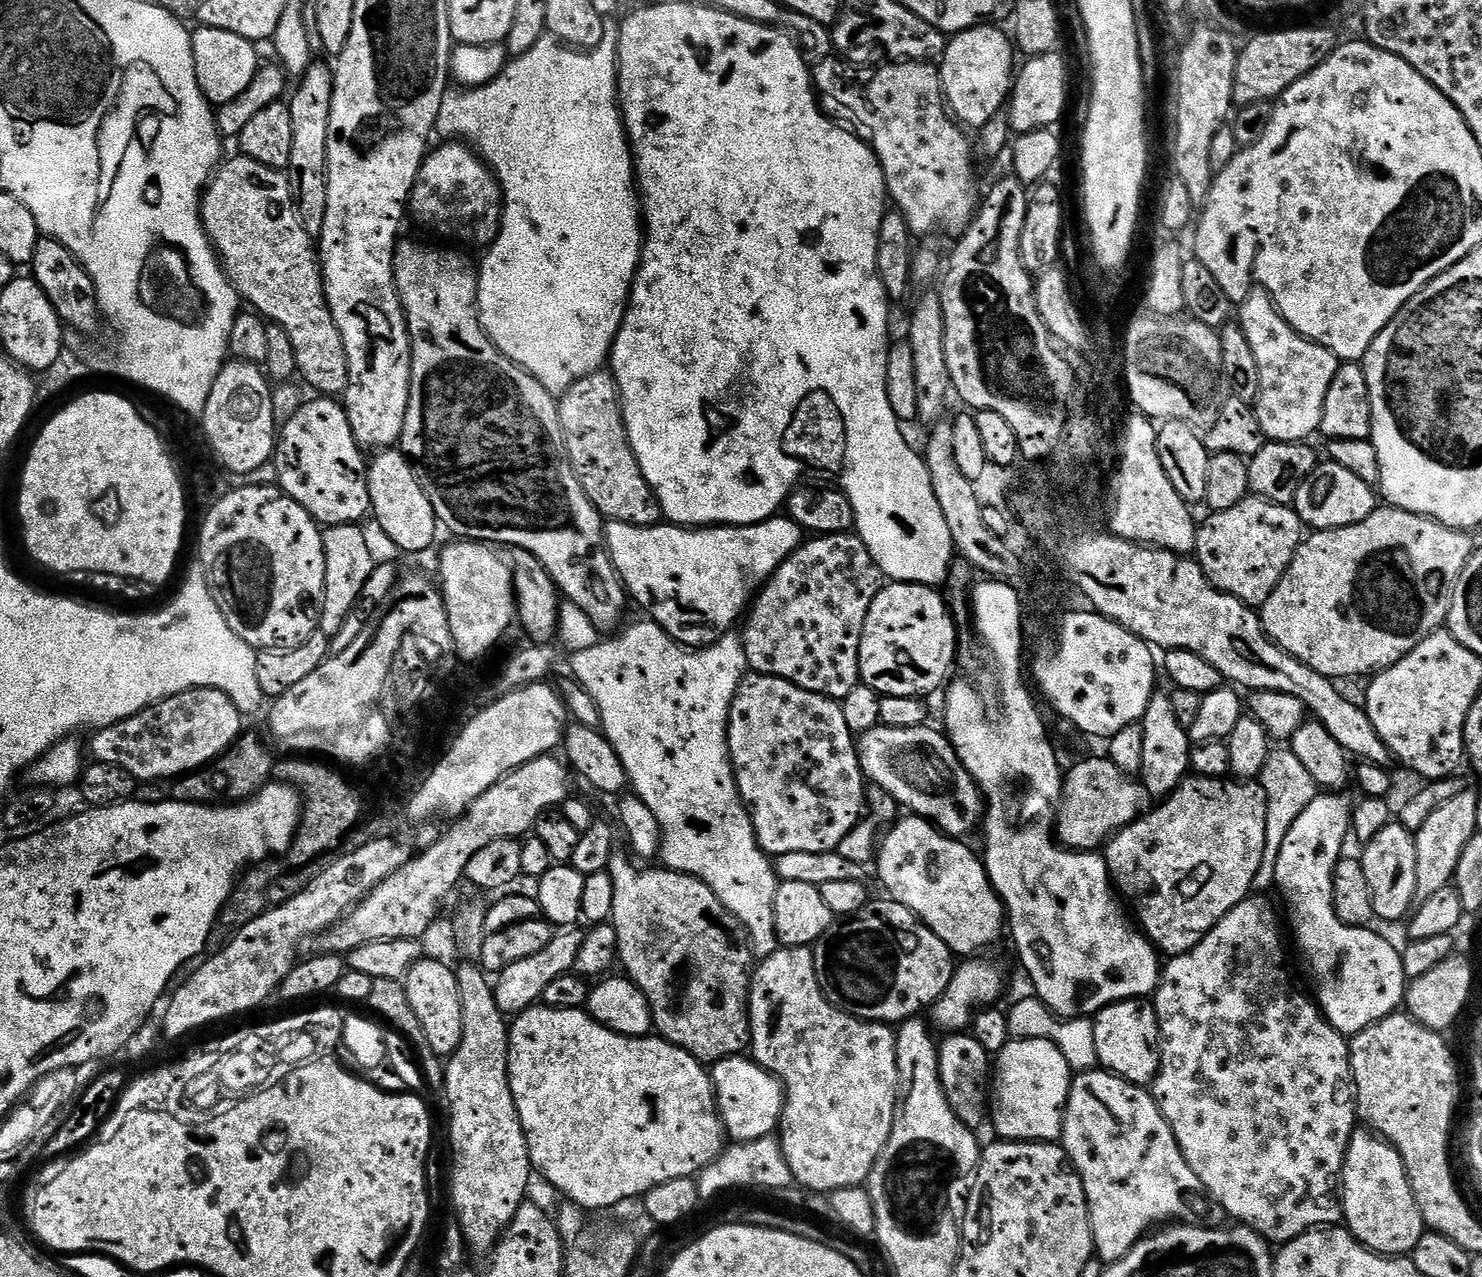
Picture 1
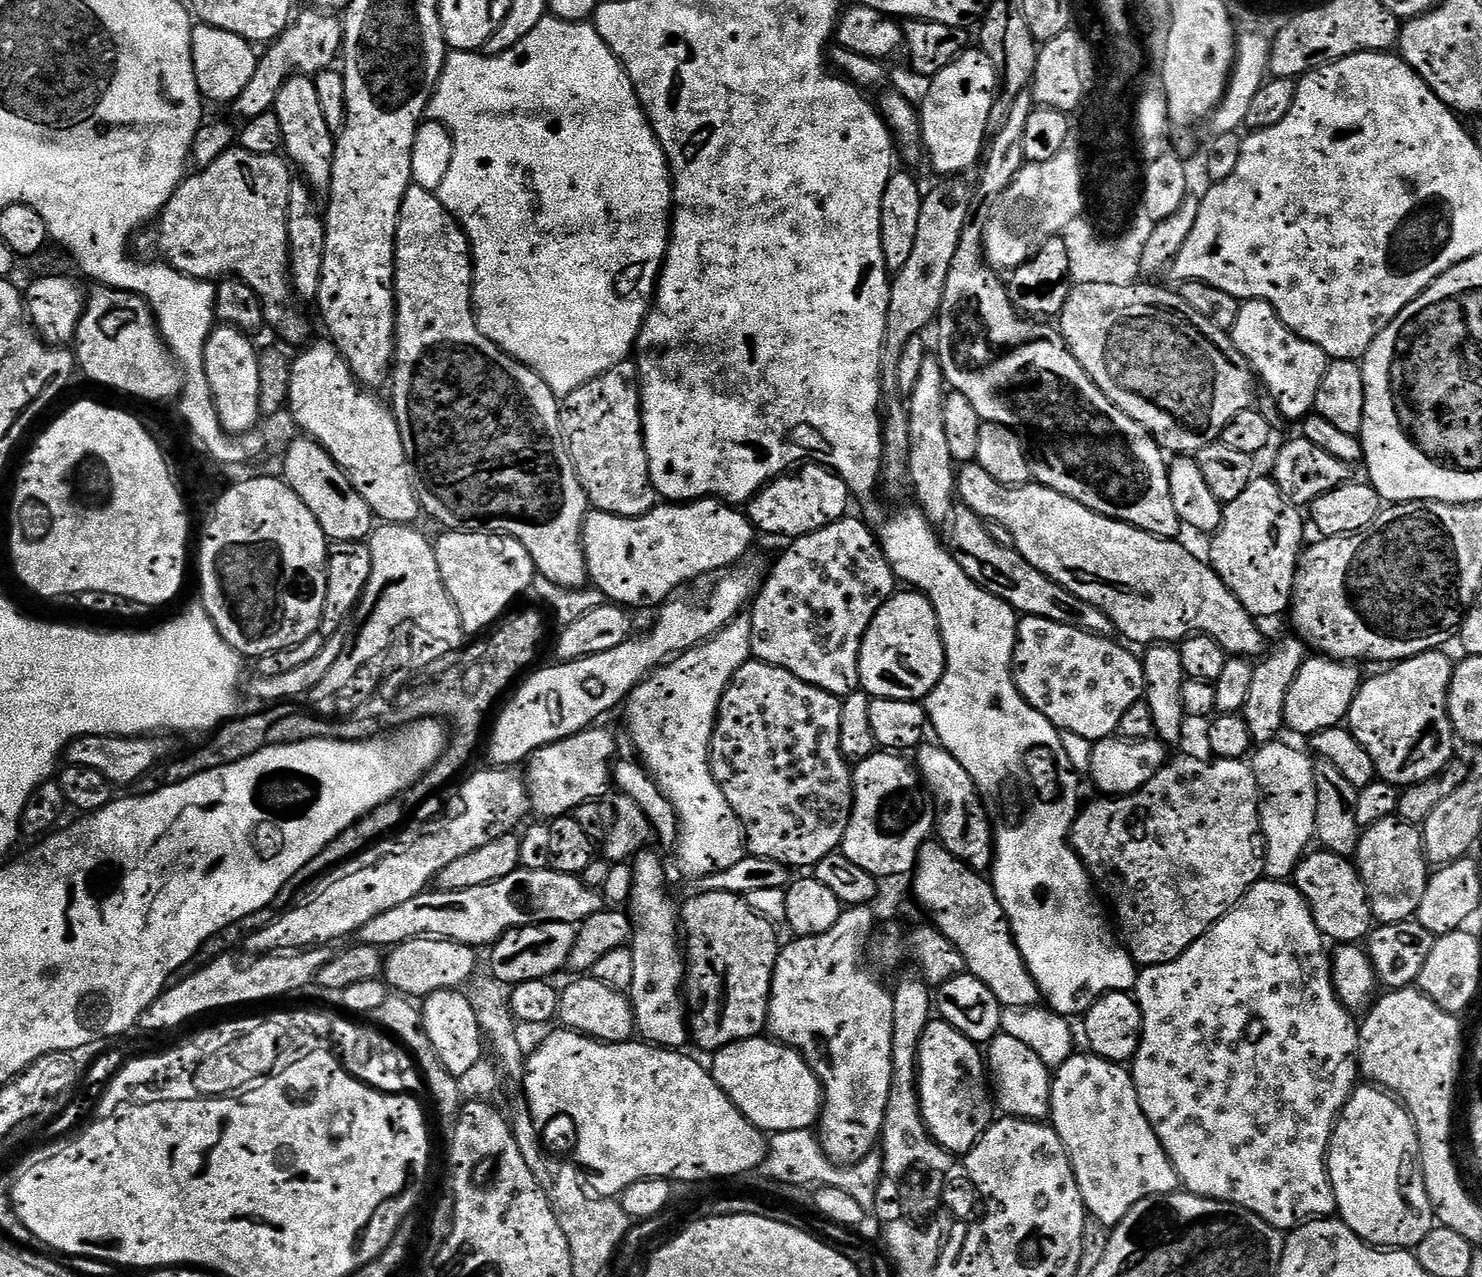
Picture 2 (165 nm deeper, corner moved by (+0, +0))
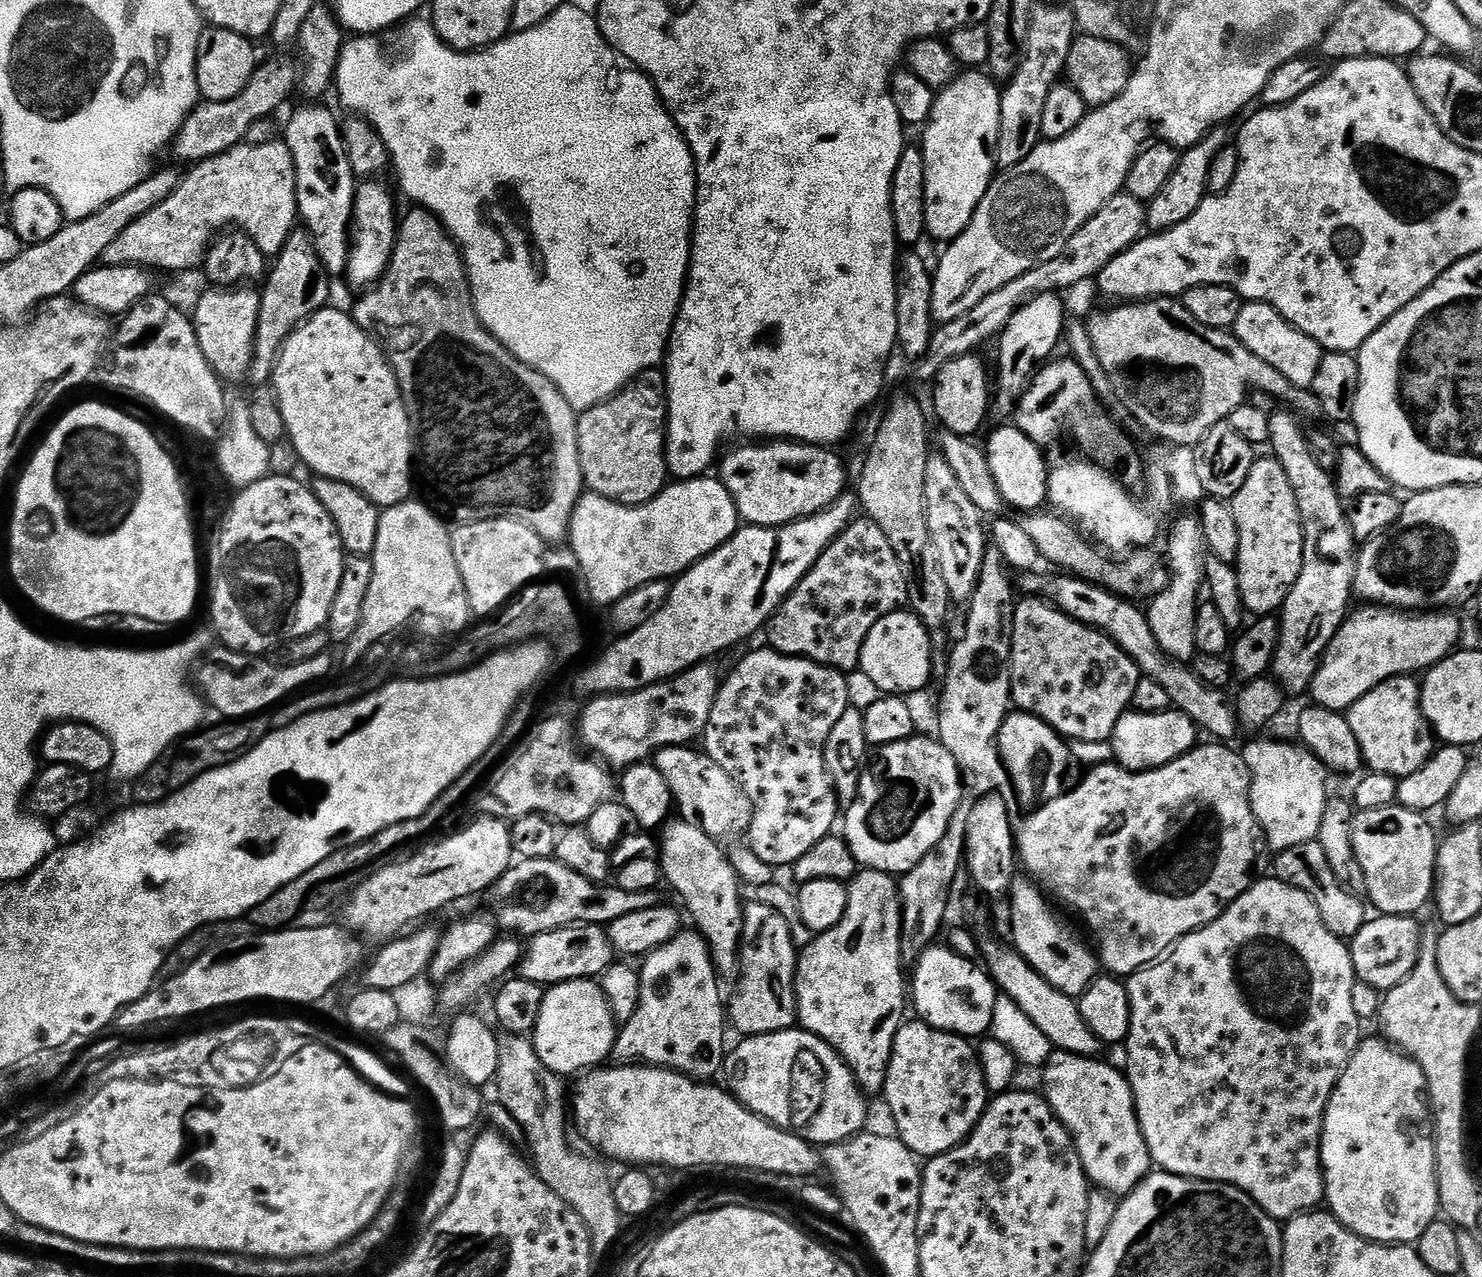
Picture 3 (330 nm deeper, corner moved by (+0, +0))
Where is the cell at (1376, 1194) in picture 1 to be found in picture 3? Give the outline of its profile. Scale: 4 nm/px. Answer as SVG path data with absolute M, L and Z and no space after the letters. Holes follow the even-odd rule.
M1383 1038L1376 1040L1361 1039L1359 1046L1354 1050L1346 1070L1338 1078L1332 1091L1330 1102L1324 1111L1324 1129L1320 1139L1320 1167L1324 1169L1324 1195L1331 1215L1346 1226L1355 1236L1364 1240L1371 1240L1373 1244L1390 1244L1393 1246L1412 1246L1422 1238L1426 1226L1438 1219L1440 1212L1440 1195L1436 1181L1436 1141L1434 1139L1434 1124L1430 1119L1430 1101L1428 1087L1422 1070L1409 1056L1397 1050Z

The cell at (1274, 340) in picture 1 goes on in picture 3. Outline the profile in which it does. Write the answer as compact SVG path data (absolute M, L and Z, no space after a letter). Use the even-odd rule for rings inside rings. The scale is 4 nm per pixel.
M1245 302L1238 314L1234 335L1241 348L1250 350L1258 358L1262 358L1266 366L1274 366L1274 370L1278 370L1278 374L1282 374L1286 382L1290 382L1295 388L1311 389L1314 374L1318 374L1321 346L1314 342L1314 338L1302 334L1290 322L1286 322L1286 318L1282 318L1282 314L1274 310L1274 306Z

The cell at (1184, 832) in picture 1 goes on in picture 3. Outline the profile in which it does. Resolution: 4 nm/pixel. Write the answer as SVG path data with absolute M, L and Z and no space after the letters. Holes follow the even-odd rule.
M1220 742L1208 743L1212 744L1201 743L1190 749L1185 756L1179 756L1174 762L1161 768L1153 768L1150 772L1128 772L1115 762L1100 764L1085 774L1084 781L1077 788L1069 787L1061 791L1055 799L1045 801L1041 805L1042 808L1037 807L1032 810L1037 812L1030 813L1021 824L1019 821L1015 825L1014 835L1019 867L1023 871L1025 868L1029 872L1025 873L1032 883L1043 889L1057 905L1065 904L1070 911L1077 912L1084 919L1084 924L1092 935L1091 943L1094 945L1099 967L1109 976L1127 978L1133 972L1156 963L1183 936L1197 932L1199 928L1205 928L1207 924L1217 920L1248 889L1248 885L1253 883L1252 867L1256 864L1255 854L1236 852L1236 848L1248 848L1262 836L1260 823L1252 812L1252 777L1248 774L1243 755L1237 749L1235 752L1232 746L1225 746Z

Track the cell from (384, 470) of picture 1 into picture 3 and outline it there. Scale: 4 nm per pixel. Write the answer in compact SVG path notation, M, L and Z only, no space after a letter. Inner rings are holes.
M324 308L311 313L303 324L292 329L284 338L283 344L279 345L279 351L274 356L276 365L272 368L272 382L270 389L276 399L277 410L281 414L284 423L287 443L300 456L300 463L306 469L316 472L317 477L326 480L340 480L346 486L354 486L370 501L381 509L393 508L395 504L403 504L414 492L414 453L412 451L412 427L408 421L408 415L402 402L400 387L396 381L396 375L388 364L388 358L384 355L379 344L373 337L364 332L352 319L347 311L339 312L336 308Z

